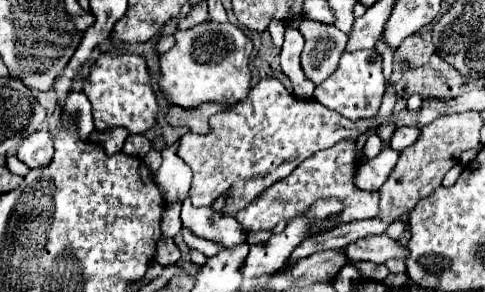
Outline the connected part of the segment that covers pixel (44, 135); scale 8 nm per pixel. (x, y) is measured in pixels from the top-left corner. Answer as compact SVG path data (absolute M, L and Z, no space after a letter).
M38 131L28 135L20 149L18 149L18 159L26 163L30 169L34 167L44 167L52 159L54 145L52 145L52 135L48 131Z

